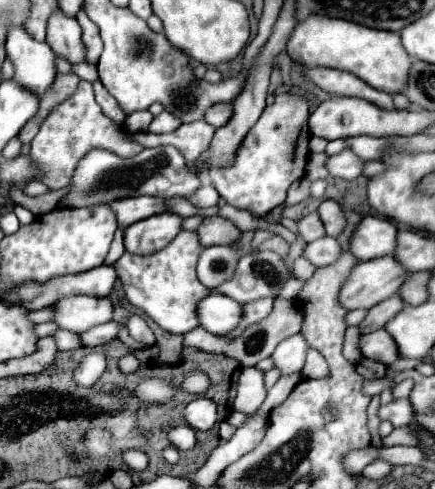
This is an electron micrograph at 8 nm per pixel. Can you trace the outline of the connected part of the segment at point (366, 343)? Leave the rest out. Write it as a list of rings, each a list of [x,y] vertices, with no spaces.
[[[385,329],[363,335],[361,337],[361,353],[367,359],[373,359],[373,361],[379,361],[379,363],[385,363],[385,365],[391,365],[393,361],[399,359],[397,345]]]

